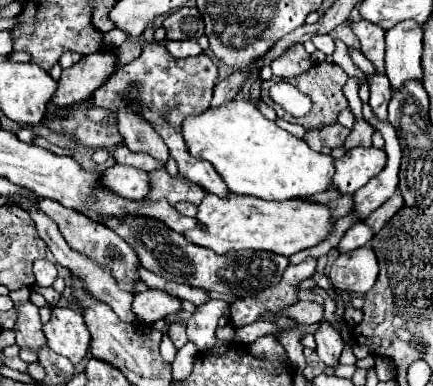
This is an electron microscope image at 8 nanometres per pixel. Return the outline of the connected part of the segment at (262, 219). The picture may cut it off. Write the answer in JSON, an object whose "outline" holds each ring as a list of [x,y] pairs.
{"outline":[[[207,193],[203,203],[199,205],[197,219],[207,227],[207,231],[193,229],[187,231],[185,237],[191,243],[209,247],[219,255],[231,249],[255,249],[289,257],[293,253],[299,253],[325,241],[335,225],[329,205],[323,203],[313,203],[307,199],[289,199],[283,203],[271,203],[249,195],[231,195],[231,193],[227,197]]]}

